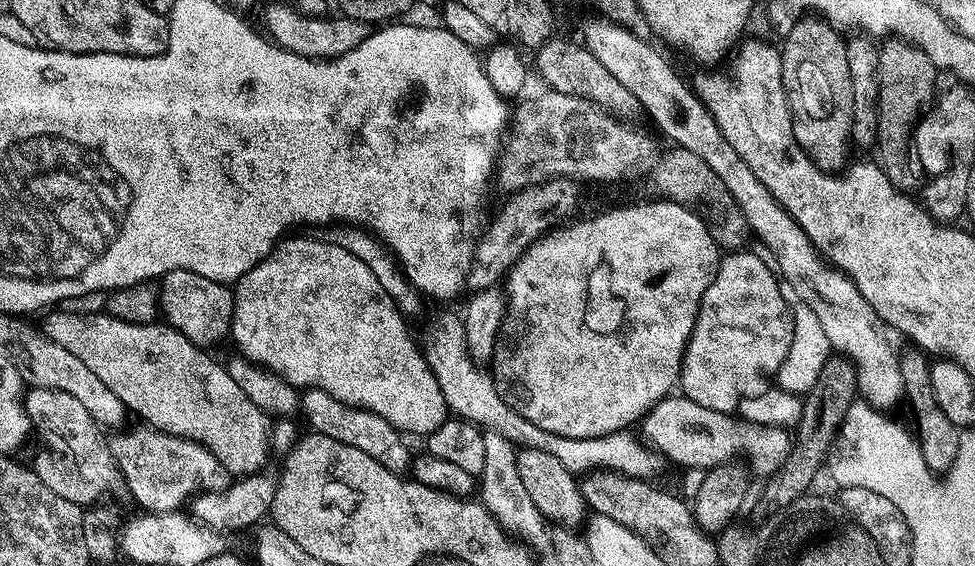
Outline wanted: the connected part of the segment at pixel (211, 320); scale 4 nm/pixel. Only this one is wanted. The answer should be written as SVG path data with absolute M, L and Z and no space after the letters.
M174 270L159 277L160 312L163 319L174 330L186 334L190 342L208 350L211 344L227 337L232 330L232 298L233 289L227 284L219 284L210 278L202 278L202 274L194 274L190 270Z

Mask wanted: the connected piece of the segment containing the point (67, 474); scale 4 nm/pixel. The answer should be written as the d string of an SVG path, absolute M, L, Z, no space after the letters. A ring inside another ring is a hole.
M29 387L24 393L24 409L30 418L33 429L37 433L40 431L45 446L52 448L52 453L45 458L44 464L35 465L34 470L38 474L38 478L42 478L42 482L46 482L46 486L50 486L50 490L54 490L54 494L62 494L62 498L81 506L92 506L103 501L100 500L103 496L121 491L120 465L116 462L113 445L109 441L108 444L104 441L105 429L97 424L94 418L90 418L90 410L86 410L86 406L82 406L82 402L78 402L78 398L74 398L74 394L66 394L49 388Z

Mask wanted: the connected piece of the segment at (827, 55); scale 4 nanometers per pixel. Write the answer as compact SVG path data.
M801 18L788 36L783 37L780 61L784 97L788 99L788 109L792 115L792 133L798 146L824 172L839 173L849 163L848 148L850 149L852 144L852 95L845 37L823 18Z

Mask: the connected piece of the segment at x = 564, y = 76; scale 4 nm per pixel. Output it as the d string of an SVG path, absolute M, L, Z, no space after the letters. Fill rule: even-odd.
M556 36L537 51L538 68L543 80L547 83L545 85L558 93L586 98L616 119L625 122L636 122L636 119L641 119L643 108L637 98L596 59L594 54L578 42L577 44Z

